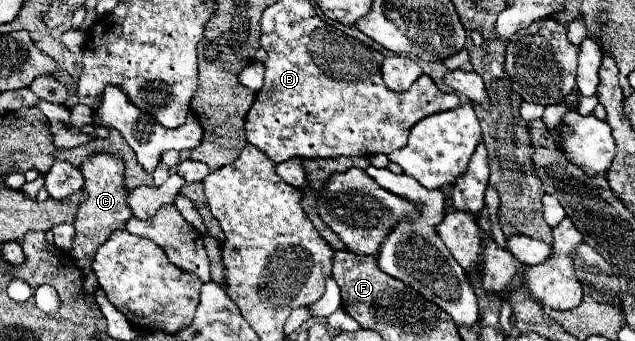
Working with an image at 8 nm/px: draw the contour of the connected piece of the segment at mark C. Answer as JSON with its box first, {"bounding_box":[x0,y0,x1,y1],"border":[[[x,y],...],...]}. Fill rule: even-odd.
{"bounding_box":[71,153,131,275],"border":[[[93,153],[87,155],[81,163],[81,173],[85,177],[83,193],[85,199],[79,203],[79,211],[75,215],[75,239],[71,243],[71,257],[83,275],[91,273],[91,263],[95,259],[95,251],[101,243],[105,243],[113,231],[125,229],[127,219],[131,219],[131,209],[127,209],[127,187],[125,187],[125,163],[121,157],[111,153]]]}

